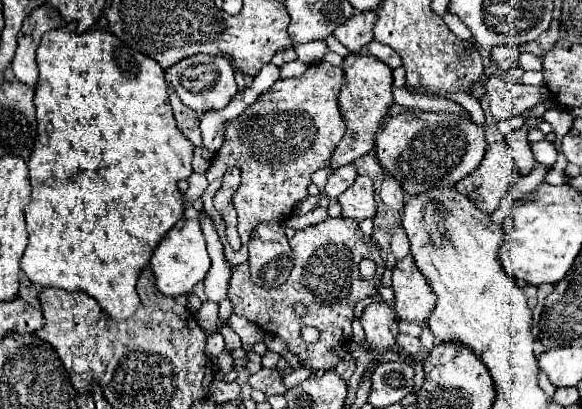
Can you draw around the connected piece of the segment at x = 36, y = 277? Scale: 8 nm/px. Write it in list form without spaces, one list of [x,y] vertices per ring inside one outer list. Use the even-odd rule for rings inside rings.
[[[68,23],[64,27],[58,27],[54,31],[48,31],[42,35],[40,47],[36,51],[38,61],[38,85],[34,93],[34,105],[36,105],[36,143],[34,151],[28,161],[30,169],[30,183],[32,183],[32,199],[26,205],[26,229],[28,229],[28,247],[20,259],[20,267],[26,273],[26,277],[40,285],[40,287],[60,287],[66,291],[84,291],[90,297],[98,301],[98,305],[114,319],[122,321],[130,315],[134,315],[138,307],[138,293],[136,293],[136,279],[142,267],[150,261],[154,247],[160,243],[160,239],[176,225],[178,219],[182,219],[184,213],[184,201],[182,193],[178,191],[178,181],[190,177],[192,173],[192,145],[180,129],[176,127],[172,107],[168,103],[168,85],[164,79],[162,67],[154,63],[154,59],[130,49],[126,43],[122,43],[118,37],[114,37],[110,31],[84,31],[76,33],[74,23]]]

